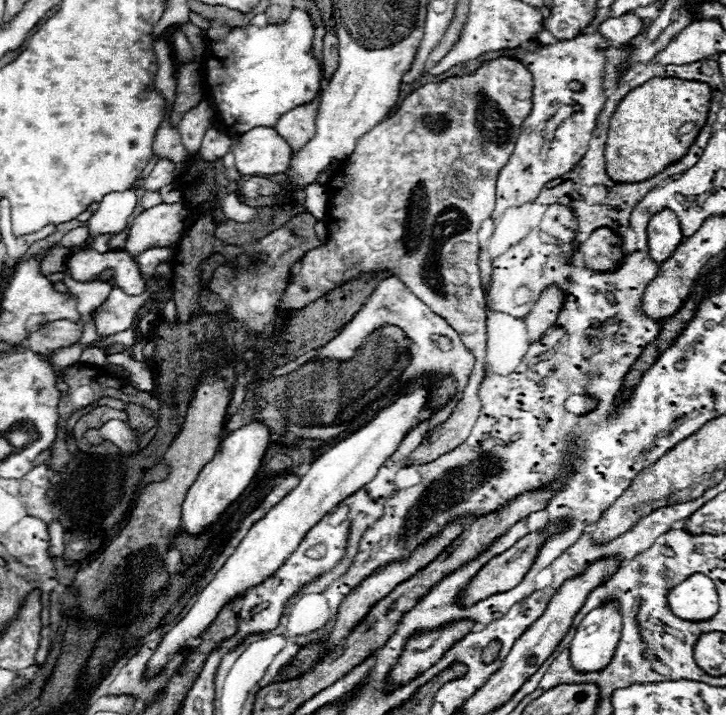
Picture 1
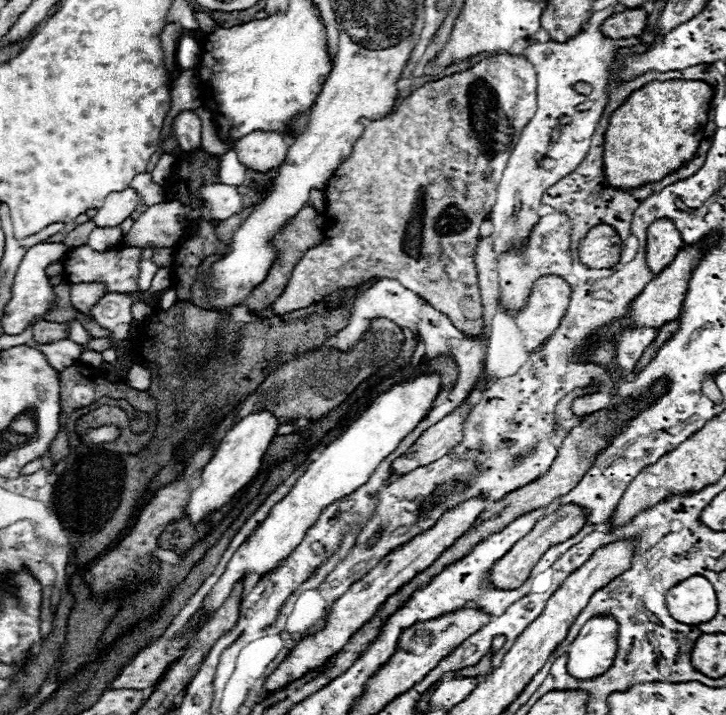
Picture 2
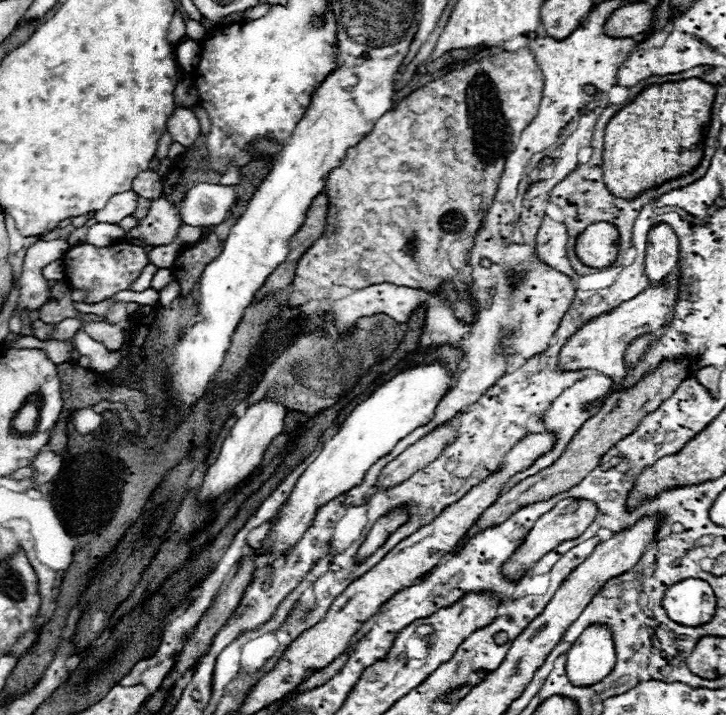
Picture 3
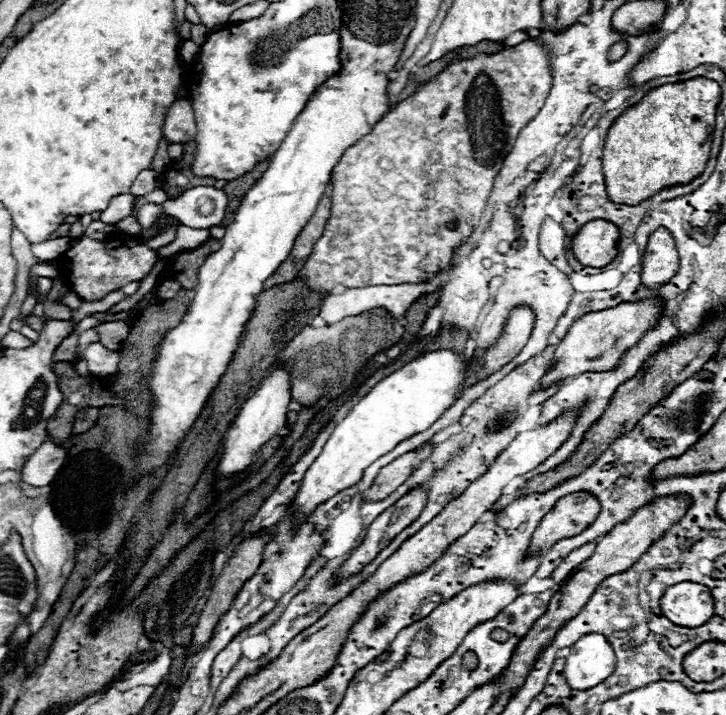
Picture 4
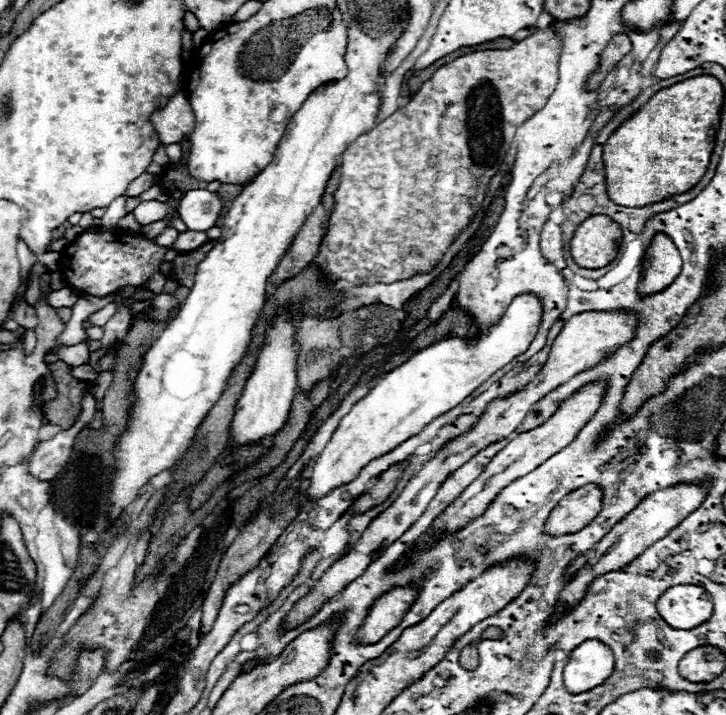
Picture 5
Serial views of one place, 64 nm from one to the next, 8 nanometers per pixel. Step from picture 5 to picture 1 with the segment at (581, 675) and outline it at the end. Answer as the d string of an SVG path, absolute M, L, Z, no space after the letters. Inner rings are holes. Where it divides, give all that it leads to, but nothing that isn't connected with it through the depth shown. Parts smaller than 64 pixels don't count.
M606 604L590 612L568 648L572 668L582 674L604 670L616 654L620 632L622 616L618 604Z

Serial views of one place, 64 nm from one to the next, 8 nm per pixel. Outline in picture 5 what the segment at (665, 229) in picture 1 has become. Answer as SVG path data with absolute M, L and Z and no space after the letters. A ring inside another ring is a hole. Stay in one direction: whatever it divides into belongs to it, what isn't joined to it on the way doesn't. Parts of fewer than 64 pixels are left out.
M656 234L642 258L638 296L650 296L668 288L682 270L682 258L666 234Z

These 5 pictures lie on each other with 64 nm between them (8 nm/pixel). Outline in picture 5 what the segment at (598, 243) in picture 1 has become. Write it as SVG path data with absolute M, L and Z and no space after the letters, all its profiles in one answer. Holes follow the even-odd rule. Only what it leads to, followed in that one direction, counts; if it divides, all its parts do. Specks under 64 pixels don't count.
M604 214L588 216L570 240L570 254L582 268L596 270L608 266L622 246L622 230Z

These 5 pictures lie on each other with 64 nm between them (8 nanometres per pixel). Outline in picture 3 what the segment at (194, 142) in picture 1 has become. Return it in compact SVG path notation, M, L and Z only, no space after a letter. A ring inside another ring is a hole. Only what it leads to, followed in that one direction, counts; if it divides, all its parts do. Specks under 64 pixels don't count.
M186 106L174 108L174 112L170 114L170 118L166 122L166 130L174 142L178 142L186 148L192 146L196 142L196 138L200 136L198 118L192 112L192 108L186 108Z

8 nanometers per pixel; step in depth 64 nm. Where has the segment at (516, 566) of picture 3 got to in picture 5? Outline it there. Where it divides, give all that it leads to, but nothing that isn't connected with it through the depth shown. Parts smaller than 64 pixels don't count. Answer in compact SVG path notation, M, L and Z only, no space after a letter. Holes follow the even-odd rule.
M596 484L580 486L578 490L566 494L560 504L550 512L550 520L546 522L546 532L562 534L562 532L578 532L584 528L594 516L598 516L602 504L602 490Z

